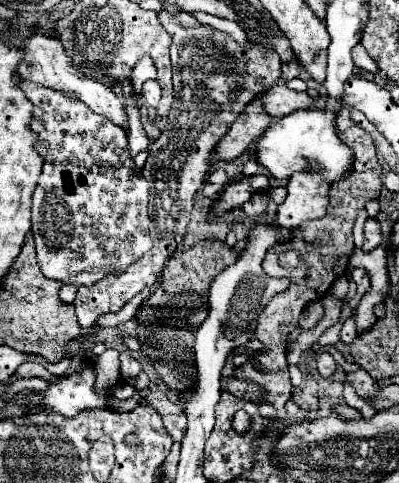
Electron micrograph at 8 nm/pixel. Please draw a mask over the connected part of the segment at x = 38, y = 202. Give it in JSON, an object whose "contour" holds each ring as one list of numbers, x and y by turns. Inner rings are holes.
{"contour":[[23,80,19,86,35,106,31,128,39,134,37,150,43,156,43,172,35,186,31,206,31,228,41,272,47,278,59,280,63,284,89,286,111,272,125,270,151,248,147,214,149,188,145,188,141,172,133,172,135,166,125,166,129,162,125,130,105,116,95,114,91,108,87,108,87,104,69,100,51,88,33,84,29,80]]}

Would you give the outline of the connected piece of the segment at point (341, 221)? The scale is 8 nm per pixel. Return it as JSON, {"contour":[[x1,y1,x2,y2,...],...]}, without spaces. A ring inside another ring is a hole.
{"contour":[[359,126,347,132,339,132,339,136,343,142,351,144,355,150,353,172,331,186,329,208,325,218,311,220,309,224,301,224,301,228,293,232,293,240,289,244,277,244,269,250,269,252,277,252,277,256,291,256,291,270,287,270,285,266,285,276,289,272,291,284,283,294,273,296,259,316,255,338,265,346,265,350,257,352,255,356,255,362,259,366,255,366,253,362,247,362,243,366,237,366,233,372,233,378,263,386,263,396,259,400,271,404,275,412,285,412,285,404,291,400,291,382,289,382,289,370,287,370,287,336,289,332,297,328,303,308,309,302,323,298,329,286,345,272,349,256,353,254,353,248,355,248,353,246,355,218,369,200,381,196,381,188,383,188,383,182,381,182,383,170,377,160,377,150,371,136]]}

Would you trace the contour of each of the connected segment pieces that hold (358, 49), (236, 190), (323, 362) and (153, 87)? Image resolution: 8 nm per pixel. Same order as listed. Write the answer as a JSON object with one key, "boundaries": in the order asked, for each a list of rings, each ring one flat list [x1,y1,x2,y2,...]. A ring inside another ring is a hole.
{"boundaries":[[[358,43,355,48,353,48,353,62,359,66,359,68,363,68,363,70,367,70,367,72,379,72,379,68,377,68,377,64,371,60,371,56,367,54,367,50,361,46,361,43]],[[243,176,225,188,221,200,215,202,213,210,217,214,225,214,247,202,257,190,269,190,269,176]],[[321,352,317,358,317,370,321,376,331,376,335,372,335,360,329,352]],[[147,80,141,88,141,94,143,94,143,104,147,108,155,108,161,98,161,86,157,84,157,80]]]}

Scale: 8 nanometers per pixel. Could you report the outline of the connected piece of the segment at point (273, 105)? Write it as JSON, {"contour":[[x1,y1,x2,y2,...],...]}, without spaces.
{"contour":[[283,82,257,94,255,100,263,102,265,114,271,116,273,120,279,120,295,110,311,108,311,96,307,92,295,92,295,90,287,88]]}

